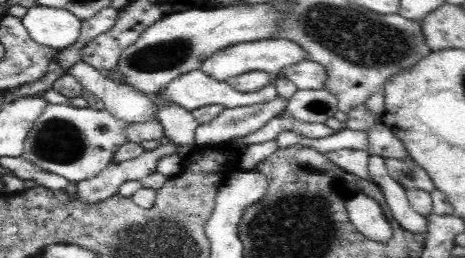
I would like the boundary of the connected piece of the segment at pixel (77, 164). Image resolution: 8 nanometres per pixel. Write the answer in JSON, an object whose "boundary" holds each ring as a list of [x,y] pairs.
{"boundary":[[[49,103],[43,109],[43,113],[35,119],[20,156],[33,165],[49,173],[56,173],[70,182],[88,180],[112,164],[118,148],[129,142],[124,133],[127,124],[129,123],[125,123],[122,119],[115,119],[106,109]]]}

